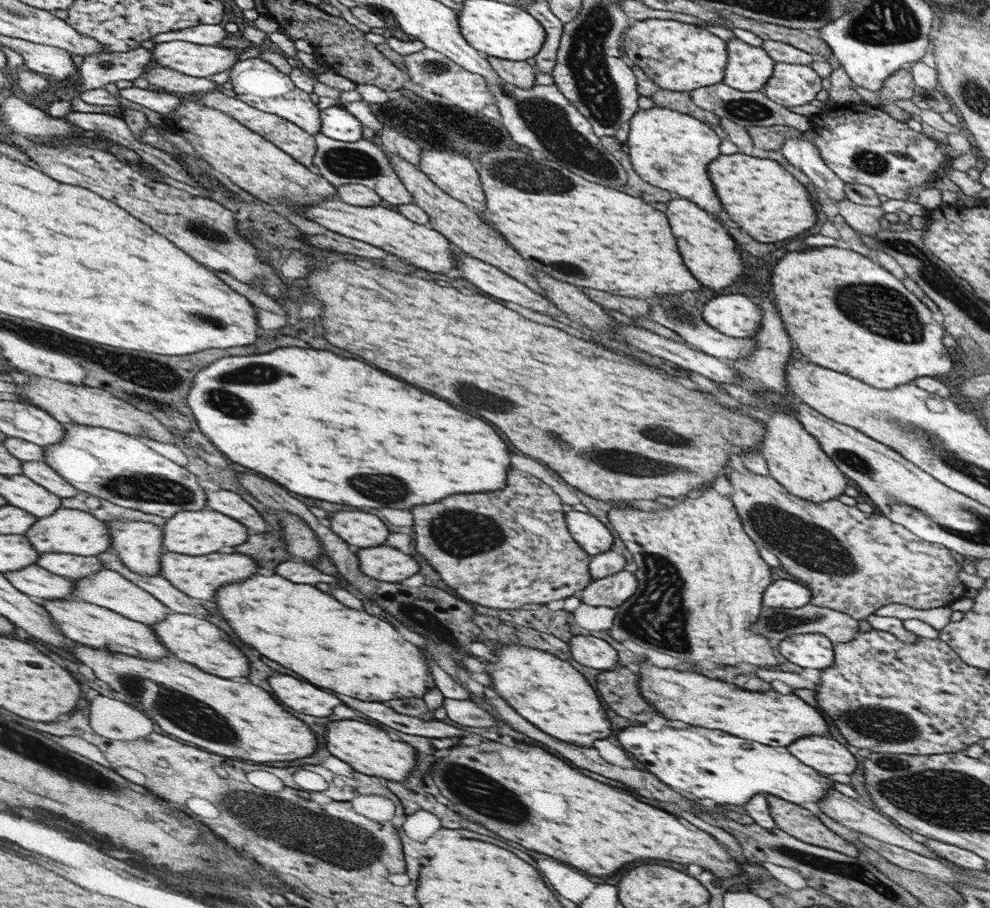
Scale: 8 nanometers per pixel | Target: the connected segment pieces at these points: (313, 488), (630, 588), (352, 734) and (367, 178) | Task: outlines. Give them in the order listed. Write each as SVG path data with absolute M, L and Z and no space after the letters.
M278 348L268 354L258 354L258 356L228 356L222 360L216 360L216 364L204 368L198 372L194 386L190 390L190 408L196 417L200 428L206 432L206 436L216 444L220 452L224 452L232 462L242 464L258 474L270 476L274 482L282 484L290 492L296 492L300 496L308 498L318 498L320 500L320 480L334 480L332 476L324 474L320 476L320 466L328 464L350 464L350 484L356 488L360 494L364 494L370 500L382 502L384 508L398 508L406 510L412 508L414 504L432 504L438 502L446 496L452 494L466 494L466 492L488 492L488 490L502 490L506 486L506 472L510 468L510 452L506 450L504 454L504 442L502 438L482 420L460 412L452 408L448 402L438 400L434 396L428 396L420 392L418 388L396 380L360 360L350 360L350 358L340 358L328 350L312 350L312 348Z
M621 570L616 574L593 580L582 591L580 600L588 606L618 608L636 592L637 586L635 573Z
M338 720L326 726L326 748L332 756L336 756L350 765L357 772L385 778L388 781L405 781L408 774L416 766L416 750L413 746L390 737L376 726L354 722L354 720Z
M316 134L316 142L320 142L320 150L316 149L313 163L320 171L320 176L328 179L334 186L344 184L363 184L378 193L380 198L393 205L412 204L413 198L408 189L402 184L400 177L392 168L389 156L379 147L378 141L360 139L356 142L342 142Z

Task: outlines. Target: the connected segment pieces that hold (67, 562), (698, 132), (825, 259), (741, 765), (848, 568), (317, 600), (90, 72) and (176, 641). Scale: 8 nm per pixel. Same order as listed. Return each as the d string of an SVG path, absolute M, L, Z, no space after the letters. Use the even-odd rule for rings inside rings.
M41 553L36 564L70 580L87 577L99 570L108 569L97 556L64 553Z
M655 106L646 110L639 108L634 113L626 143L633 169L644 182L680 194L708 214L718 216L722 204L708 176L708 164L721 155L721 141L713 129L693 116Z
M830 246L810 250L808 254L804 254L804 252L788 252L788 254L776 264L776 268L774 268L774 272L772 272L772 278L770 278L770 284L772 284L774 302L776 302L776 306L778 306L780 314L782 314L782 320L784 320L784 324L786 324L786 330L792 334L792 340L796 342L798 352L802 352L802 356L806 356L808 362L812 362L812 364L818 364L818 366L836 370L836 372L848 374L848 376L852 376L852 378L858 378L858 380L881 390L896 389L896 386L908 384L914 379L924 376L941 376L948 374L952 370L950 354L942 344L942 338L944 338L946 332L936 320L932 319L932 311L919 298L916 298L916 295L910 292L902 284L901 280L894 277L882 264L874 263L870 257L856 254L856 252L852 252L852 249L842 250L842 248L830 248Z
M639 724L625 727L617 737L618 742L620 742L619 746L640 764L646 764L646 770L656 774L656 778L660 782L664 782L666 786L678 790L678 792L688 792L696 798L713 801L715 804L720 804L720 807L744 807L744 804L760 792L772 794L798 806L801 806L804 802L818 804L828 789L834 789L832 787L833 782L828 778L828 775L806 766L793 754L778 752L776 747L735 737L723 730L710 730L708 727L694 725L682 729L662 727L654 730L653 726Z
M729 469L729 481L734 488L733 495L729 497L732 499L733 505L741 518L741 523L744 532L756 543L758 549L768 549L773 552L779 559L781 567L786 572L800 579L802 584L811 590L811 601L809 602L813 606L828 608L837 612L842 612L856 620L865 619L866 617L875 614L875 612L888 604L902 604L909 606L910 608L918 610L930 610L940 607L950 606L956 599L961 599L964 596L967 587L958 580L958 571L962 566L962 563L956 561L952 555L950 555L950 549L936 544L922 540L917 537L911 530L904 528L904 526L892 522L889 518L886 518L882 514L876 513L864 513L855 506L849 506L843 504L838 499L832 499L826 502L815 503L796 495L790 494L776 479L770 476L760 476L760 474L754 474L745 470L746 474L738 472L735 469Z
M254 574L244 582L220 588L220 594L216 594L216 606L240 642L260 650L262 656L278 662L280 666L294 670L314 686L328 688L364 702L384 702L412 696L423 698L430 688L436 687L418 649L418 641L410 644L396 632L394 626L380 620L380 617L346 608L336 598L310 584L292 584L278 574Z
M138 47L130 52L103 52L83 57L79 68L78 82L82 90L104 88L118 80L140 77L152 56L148 48Z
M170 612L164 620L150 627L167 650L180 660L184 658L184 662L197 666L200 670L207 671L208 674L220 674L222 678L248 676L248 660L232 644L232 636L220 630L218 626L210 624L208 620L189 614Z

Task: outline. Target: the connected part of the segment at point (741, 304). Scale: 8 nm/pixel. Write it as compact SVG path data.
M740 294L719 295L701 306L706 325L733 338L750 339L760 326L760 310Z

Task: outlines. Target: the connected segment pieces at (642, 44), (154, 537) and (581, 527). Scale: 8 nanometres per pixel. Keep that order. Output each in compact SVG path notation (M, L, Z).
M638 20L622 36L622 52L658 86L674 92L690 92L723 82L727 65L727 42L704 26L677 20Z
M132 519L106 523L111 533L111 549L129 569L141 575L160 575L164 552L162 528Z
M566 508L564 515L568 532L589 555L594 556L613 548L614 537L594 515L572 508Z

